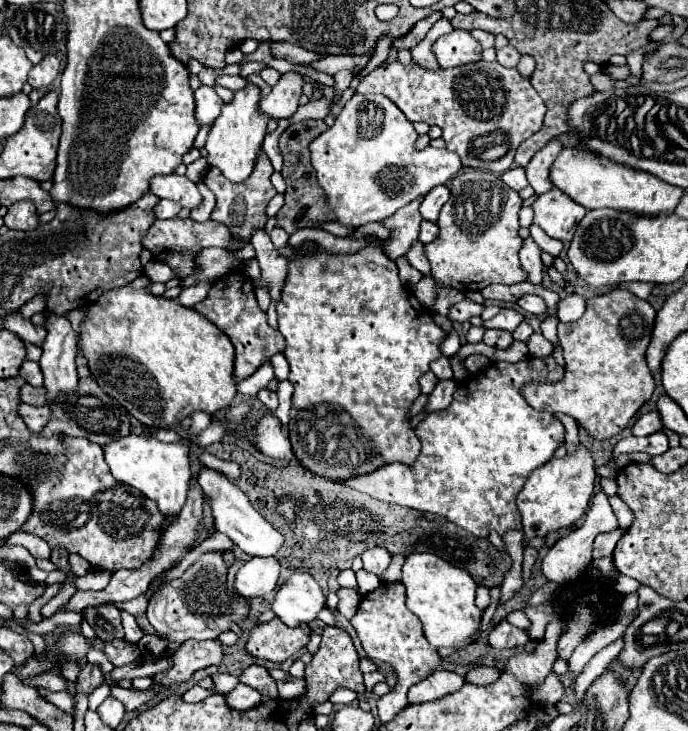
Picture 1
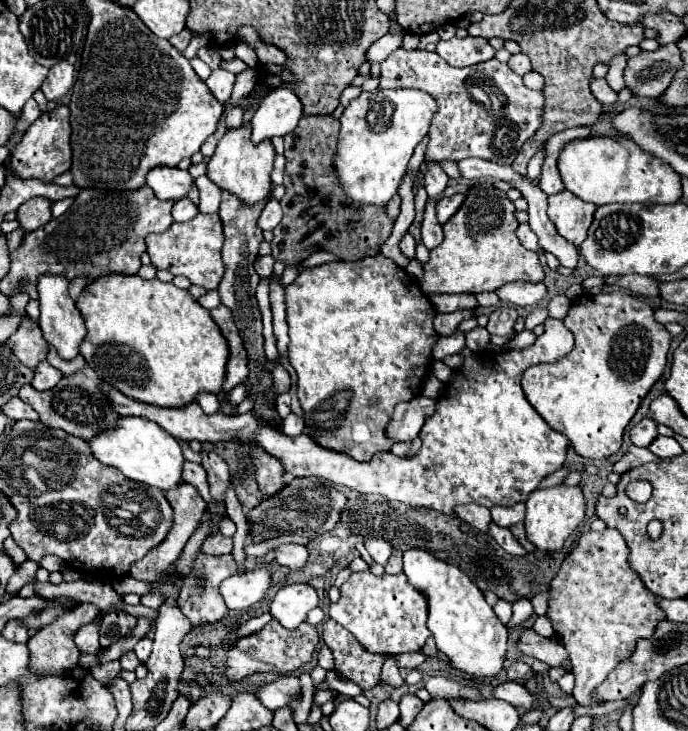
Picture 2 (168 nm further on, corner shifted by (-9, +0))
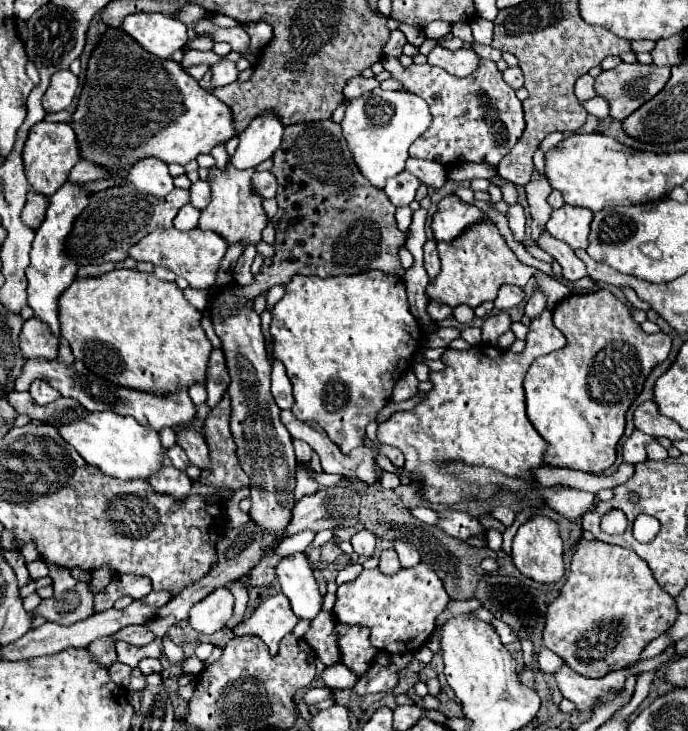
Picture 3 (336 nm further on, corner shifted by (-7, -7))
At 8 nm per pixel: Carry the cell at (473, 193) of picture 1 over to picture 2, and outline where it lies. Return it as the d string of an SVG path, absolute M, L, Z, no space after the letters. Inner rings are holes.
M477 181L465 195L463 205L459 211L443 225L445 239L431 251L429 263L423 265L425 275L419 283L423 293L483 293L483 291L497 291L505 283L513 281L529 281L541 283L545 273L539 263L539 257L533 251L527 251L519 237L517 237L519 221L515 217L515 205L507 197L505 191L497 189L491 181Z

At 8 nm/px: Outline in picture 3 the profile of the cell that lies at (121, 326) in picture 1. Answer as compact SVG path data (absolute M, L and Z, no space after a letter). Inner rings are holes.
M113 270L107 274L99 276L89 276L89 278L75 278L75 282L63 292L63 298L59 298L59 322L61 322L61 334L67 338L73 354L77 360L81 360L93 374L105 378L107 382L125 386L125 388L135 388L143 392L155 392L155 394L169 394L177 390L179 386L191 386L191 384L205 384L205 370L211 354L211 342L205 336L205 330L201 326L201 312L185 298L183 290L177 288L175 282L167 282L157 278L155 274L145 274L139 270Z

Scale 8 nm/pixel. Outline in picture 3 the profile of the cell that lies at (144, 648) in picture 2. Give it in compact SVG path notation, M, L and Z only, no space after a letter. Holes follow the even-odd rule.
M143 658L143 660L139 662L139 670L141 670L143 674L153 674L153 672L161 674L161 672L163 672L163 666L161 666L161 662L155 660L155 658Z

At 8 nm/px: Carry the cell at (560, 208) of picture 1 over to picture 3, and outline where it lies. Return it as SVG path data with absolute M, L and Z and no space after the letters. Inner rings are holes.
M561 206L553 210L549 222L547 222L547 232L553 234L553 238L569 244L571 248L587 248L587 236L589 236L589 224L593 220L593 212L587 208L575 208L575 206Z

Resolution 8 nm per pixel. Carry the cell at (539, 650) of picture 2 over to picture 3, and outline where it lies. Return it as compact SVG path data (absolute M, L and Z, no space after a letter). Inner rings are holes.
M563 666L555 672L561 694L567 700L575 702L579 712L591 710L591 706L595 706L595 702L599 702L599 698L603 698L607 690L619 690L619 686L623 686L625 682L625 676L625 670L613 670L603 678L583 678L581 674L575 674L575 670L571 670L569 666Z

